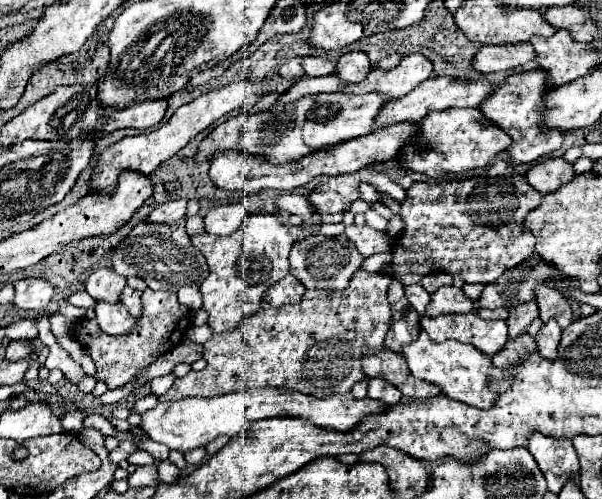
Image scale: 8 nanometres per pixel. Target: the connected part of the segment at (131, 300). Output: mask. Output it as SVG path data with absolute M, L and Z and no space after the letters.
M125 288L123 290L123 298L121 302L125 304L125 308L129 310L129 314L133 314L135 318L139 318L143 314L143 304L141 304L141 292L133 290L133 288Z

